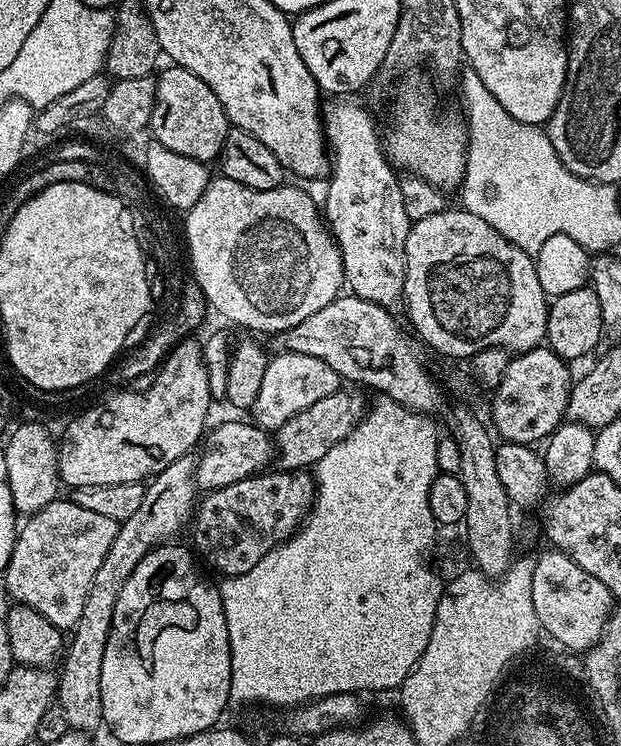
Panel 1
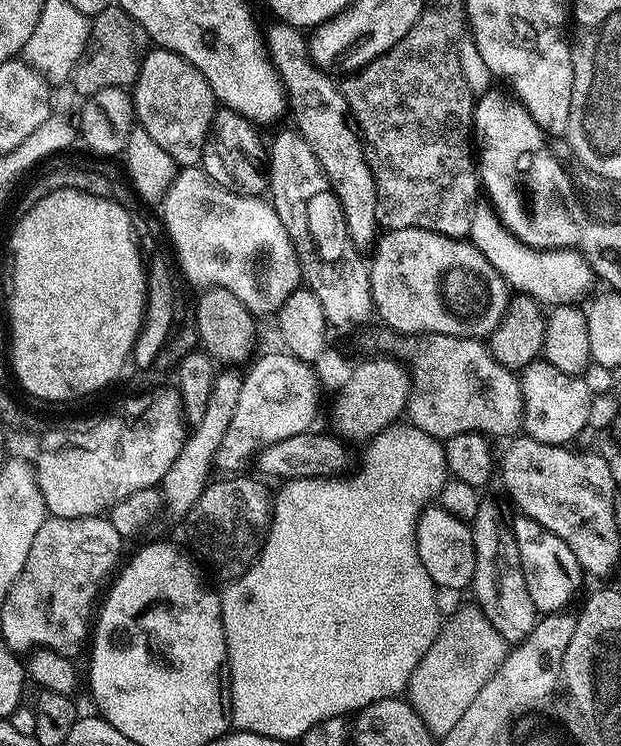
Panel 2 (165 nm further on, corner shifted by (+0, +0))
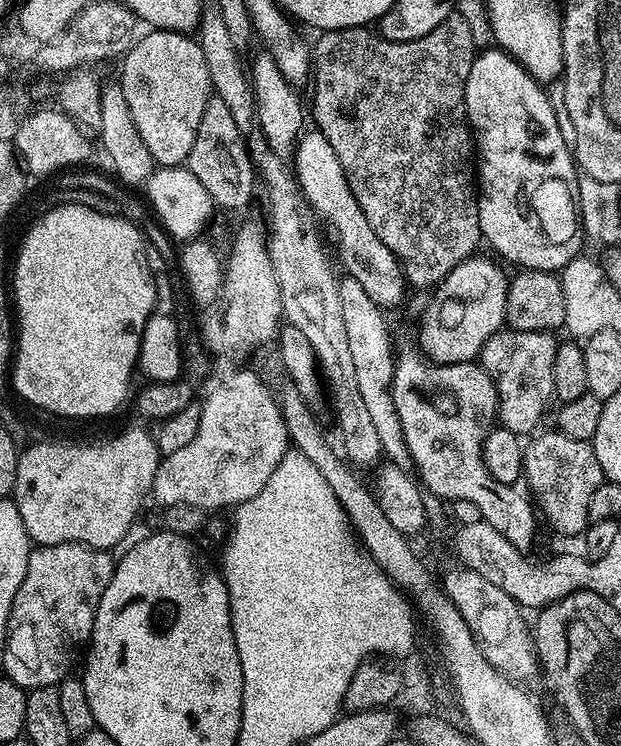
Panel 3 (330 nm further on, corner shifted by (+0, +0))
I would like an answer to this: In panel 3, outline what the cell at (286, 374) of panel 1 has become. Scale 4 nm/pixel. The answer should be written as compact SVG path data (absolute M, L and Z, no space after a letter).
M259 371L236 372L229 380L222 381L205 400L202 400L200 413L202 414L202 422L198 422L198 434L194 434L193 440L183 450L177 450L176 453L163 457L158 470L154 474L150 496L153 501L156 499L160 503L159 507L161 509L173 508L179 504L203 508L205 510L228 507L231 509L233 506L245 504L250 498L254 498L254 494L258 494L258 490L262 490L262 486L266 486L266 482L270 479L270 474L274 474L275 468L278 467L278 462L282 462L282 458L286 455L290 447L286 422L282 418L282 410L280 409L280 404L276 401L276 394L262 379Z

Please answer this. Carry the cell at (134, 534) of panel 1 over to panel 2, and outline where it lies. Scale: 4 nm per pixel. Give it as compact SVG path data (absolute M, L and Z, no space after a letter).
M217 371L210 386L210 399L206 401L206 415L202 422L198 422L187 433L182 450L178 458L174 458L174 466L166 470L162 481L162 491L166 501L167 511L187 514L198 502L198 498L210 483L210 475L214 470L216 450L222 442L222 434L226 432L226 426L230 426L230 418L234 416L234 409L238 406L238 394L242 394L242 382L244 376L236 372Z

